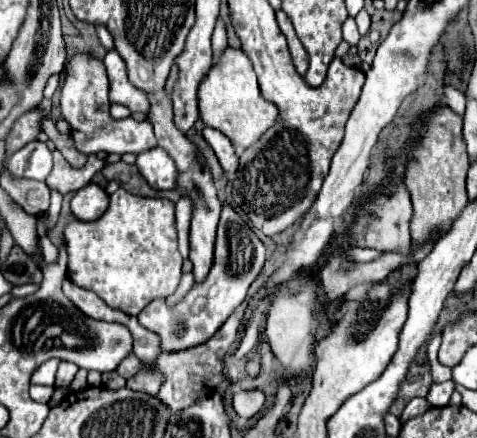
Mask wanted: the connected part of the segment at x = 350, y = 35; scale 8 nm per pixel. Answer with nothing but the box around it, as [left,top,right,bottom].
[342,18,360,46]

